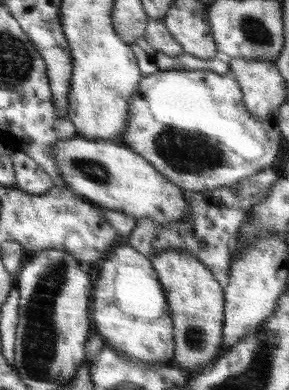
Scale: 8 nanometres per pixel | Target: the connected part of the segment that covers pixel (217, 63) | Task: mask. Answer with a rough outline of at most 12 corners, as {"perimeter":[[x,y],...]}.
{"perimeter":[[144,38],[130,47],[144,77],[171,70],[229,72],[221,54],[198,58],[167,55]]}

